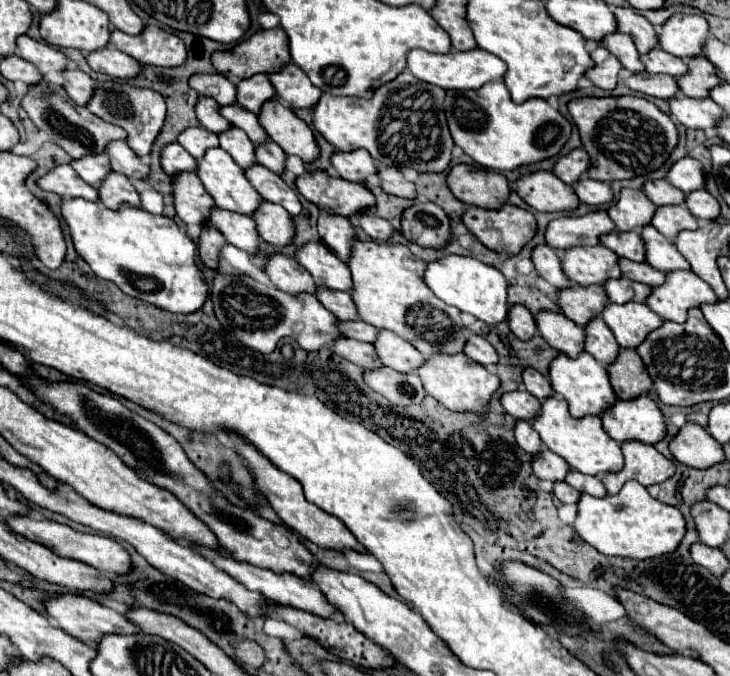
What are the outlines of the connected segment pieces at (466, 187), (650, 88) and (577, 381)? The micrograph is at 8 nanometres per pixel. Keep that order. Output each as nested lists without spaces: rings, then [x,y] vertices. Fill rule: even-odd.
[[[454,165],[448,175],[448,185],[456,199],[482,209],[500,209],[510,195],[508,179],[502,173],[474,165]]]
[[[624,75],[624,85],[634,89],[634,91],[640,91],[644,95],[650,95],[650,97],[658,97],[658,99],[664,99],[664,101],[670,101],[678,95],[678,85],[676,85],[676,79],[672,79],[670,75]]]
[[[560,353],[550,365],[550,381],[552,381],[554,393],[568,401],[570,413],[576,419],[582,419],[586,415],[602,415],[618,399],[612,385],[610,385],[606,365],[596,361],[588,353],[580,353],[580,357],[576,357],[576,359],[570,359]]]

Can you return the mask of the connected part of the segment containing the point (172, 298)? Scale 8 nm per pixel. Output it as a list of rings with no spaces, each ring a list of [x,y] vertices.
[[[64,199],[62,215],[70,227],[76,251],[100,279],[112,281],[126,295],[170,313],[202,309],[208,297],[208,283],[196,265],[196,245],[172,219],[128,205],[112,211],[100,201],[92,203],[86,199]]]

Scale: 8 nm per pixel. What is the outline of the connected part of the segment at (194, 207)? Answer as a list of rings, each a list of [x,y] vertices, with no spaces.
[[[180,173],[174,181],[174,207],[178,217],[190,225],[206,225],[210,211],[216,207],[210,193],[202,187],[202,181],[194,173]]]

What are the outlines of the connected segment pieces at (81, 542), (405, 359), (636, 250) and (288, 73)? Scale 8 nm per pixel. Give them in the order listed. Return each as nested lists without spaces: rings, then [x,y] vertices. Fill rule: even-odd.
[[[12,515],[12,517],[8,517],[8,523],[12,523],[12,529],[16,533],[26,535],[30,541],[36,541],[36,543],[48,547],[50,551],[54,551],[60,557],[82,561],[82,563],[92,565],[92,567],[96,567],[100,571],[106,571],[110,575],[126,575],[126,573],[132,571],[132,559],[130,559],[128,551],[118,541],[114,541],[110,537],[80,533],[80,531],[74,531],[72,527],[68,527],[68,525],[60,525],[60,523],[54,523],[54,521],[48,521],[48,519],[34,519],[30,515],[24,515],[24,517]]]
[[[380,331],[374,347],[380,353],[380,361],[400,373],[412,373],[426,361],[426,357],[412,343],[400,339],[392,331]]]
[[[630,231],[630,233],[608,233],[600,239],[602,245],[608,245],[612,251],[616,251],[616,255],[636,261],[636,263],[644,263],[646,261],[646,247],[644,247],[644,239],[638,231]]]
[[[288,63],[286,67],[282,67],[282,71],[272,73],[268,77],[278,97],[288,101],[296,109],[312,109],[322,95],[322,91],[314,87],[308,75],[304,75],[304,71],[300,71],[300,67],[296,67],[294,63]]]

